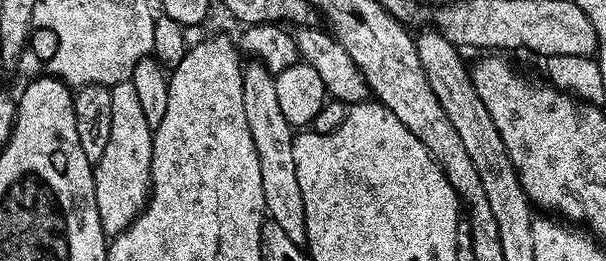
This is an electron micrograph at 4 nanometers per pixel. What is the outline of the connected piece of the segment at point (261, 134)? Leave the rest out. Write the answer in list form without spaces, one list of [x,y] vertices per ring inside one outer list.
[[[251,63],[243,69],[243,90],[241,103],[245,103],[245,119],[249,122],[249,135],[253,135],[253,147],[257,147],[257,163],[261,163],[261,191],[265,191],[266,216],[275,220],[275,225],[291,241],[307,241],[307,224],[305,223],[305,207],[301,199],[301,183],[297,183],[297,163],[293,163],[293,127],[285,119],[281,111],[281,103],[277,99],[277,83],[275,77],[258,63]]]

